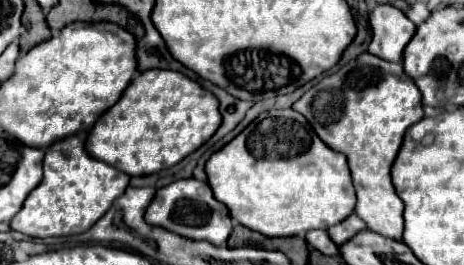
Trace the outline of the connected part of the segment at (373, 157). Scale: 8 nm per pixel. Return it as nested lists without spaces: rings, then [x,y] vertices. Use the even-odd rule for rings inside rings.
[[[363,52],[333,74],[319,80],[293,104],[293,108],[307,118],[311,128],[329,148],[347,156],[357,192],[355,212],[367,228],[401,240],[403,202],[395,194],[389,172],[405,130],[423,118],[421,92],[415,88],[413,80],[405,76],[401,64]]]

